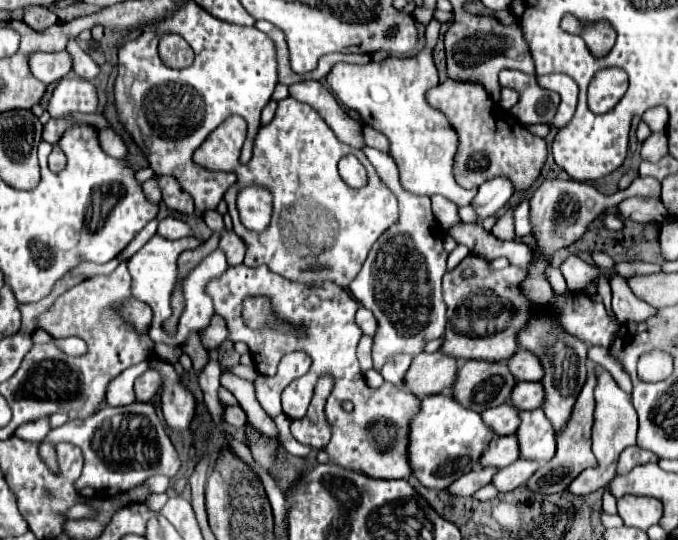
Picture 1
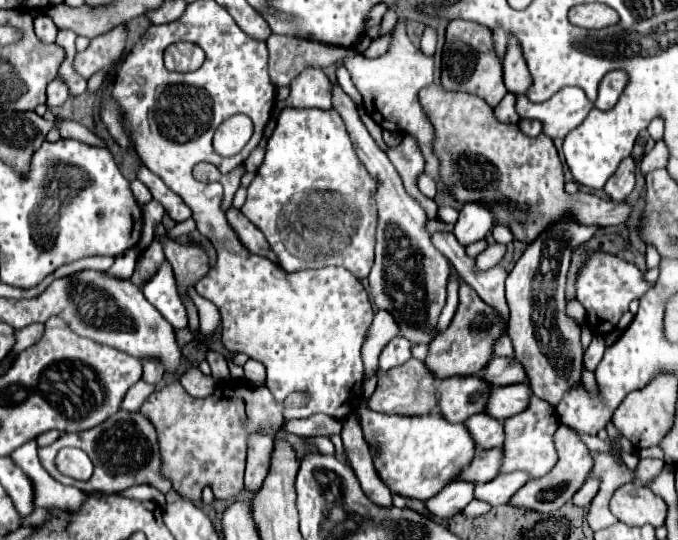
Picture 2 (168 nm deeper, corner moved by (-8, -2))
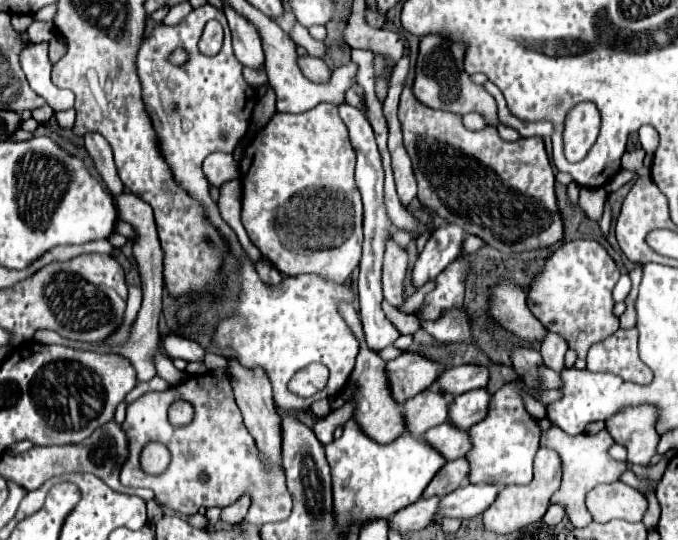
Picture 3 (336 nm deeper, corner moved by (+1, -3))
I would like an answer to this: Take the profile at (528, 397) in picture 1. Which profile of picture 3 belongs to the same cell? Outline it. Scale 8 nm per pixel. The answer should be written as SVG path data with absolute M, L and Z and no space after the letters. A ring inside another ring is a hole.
M473 389L473 391L461 393L459 397L453 399L449 419L455 427L461 427L467 431L475 423L487 417L489 403L491 403L491 393L487 389Z

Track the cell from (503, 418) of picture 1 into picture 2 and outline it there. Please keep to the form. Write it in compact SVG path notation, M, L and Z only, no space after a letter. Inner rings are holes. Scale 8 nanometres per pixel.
M474 414L464 422L466 430L470 430L470 436L474 438L474 444L482 450L486 448L500 448L504 444L504 428L502 422L486 416L486 414Z

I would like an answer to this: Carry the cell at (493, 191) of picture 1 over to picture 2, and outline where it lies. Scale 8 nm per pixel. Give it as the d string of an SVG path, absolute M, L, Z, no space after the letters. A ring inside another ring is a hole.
M470 202L462 206L462 212L454 224L454 236L462 246L478 242L488 236L494 226L494 216L490 214L488 206L480 202Z

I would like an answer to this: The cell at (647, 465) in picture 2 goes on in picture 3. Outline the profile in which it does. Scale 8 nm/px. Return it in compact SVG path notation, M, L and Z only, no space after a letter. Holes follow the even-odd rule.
M655 405L625 407L605 421L605 429L613 435L615 443L627 447L627 461L647 465L655 455L659 435L655 431L659 409Z

